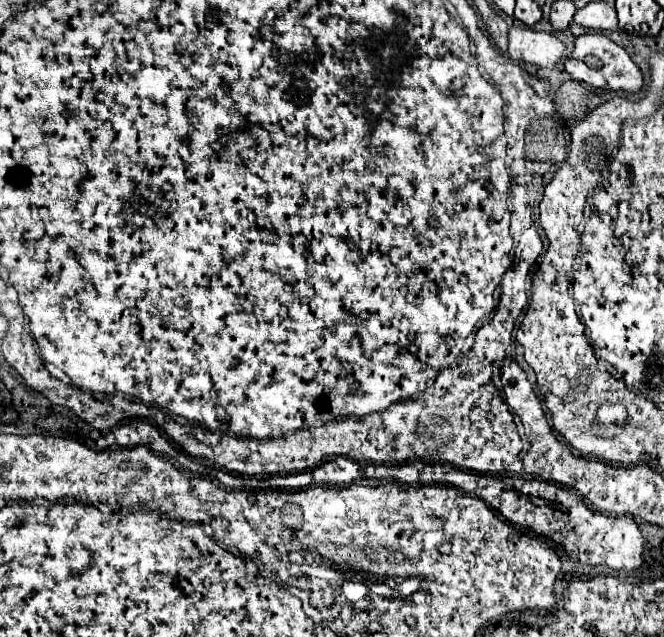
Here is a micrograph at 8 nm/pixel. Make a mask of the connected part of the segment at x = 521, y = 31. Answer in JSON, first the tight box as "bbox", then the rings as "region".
{"bbox":[509,27,565,67],"region":[[[531,27],[509,29],[509,57],[539,67],[553,67],[563,57],[565,45],[551,33]]]}

